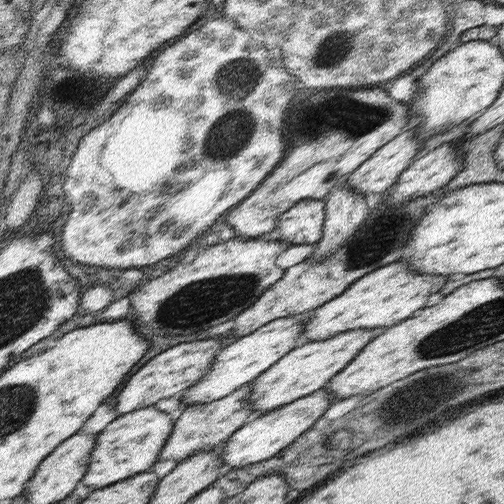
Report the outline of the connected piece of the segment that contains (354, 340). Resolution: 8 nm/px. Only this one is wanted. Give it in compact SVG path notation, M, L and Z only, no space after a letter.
M386 327L358 328L358 330L336 334L328 340L300 343L252 381L253 389L249 401L253 412L257 416L270 412L303 396L308 396L311 392L325 388L329 380L334 379L342 368L346 368L372 339L386 330Z

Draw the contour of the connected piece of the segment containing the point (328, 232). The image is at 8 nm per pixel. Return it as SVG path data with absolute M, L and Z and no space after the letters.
M344 183L332 190L325 203L323 235L310 259L315 261L325 259L356 232L370 212L364 197L359 190Z

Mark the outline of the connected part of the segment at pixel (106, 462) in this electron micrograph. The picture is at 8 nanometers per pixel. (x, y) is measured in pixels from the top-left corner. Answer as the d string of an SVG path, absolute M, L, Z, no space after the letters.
M156 406L128 412L126 416L116 418L112 424L106 426L104 432L98 434L98 444L90 458L90 468L81 482L92 489L104 488L117 483L118 480L148 470L154 462L157 462L156 458L166 445L173 426L170 414L158 410Z

